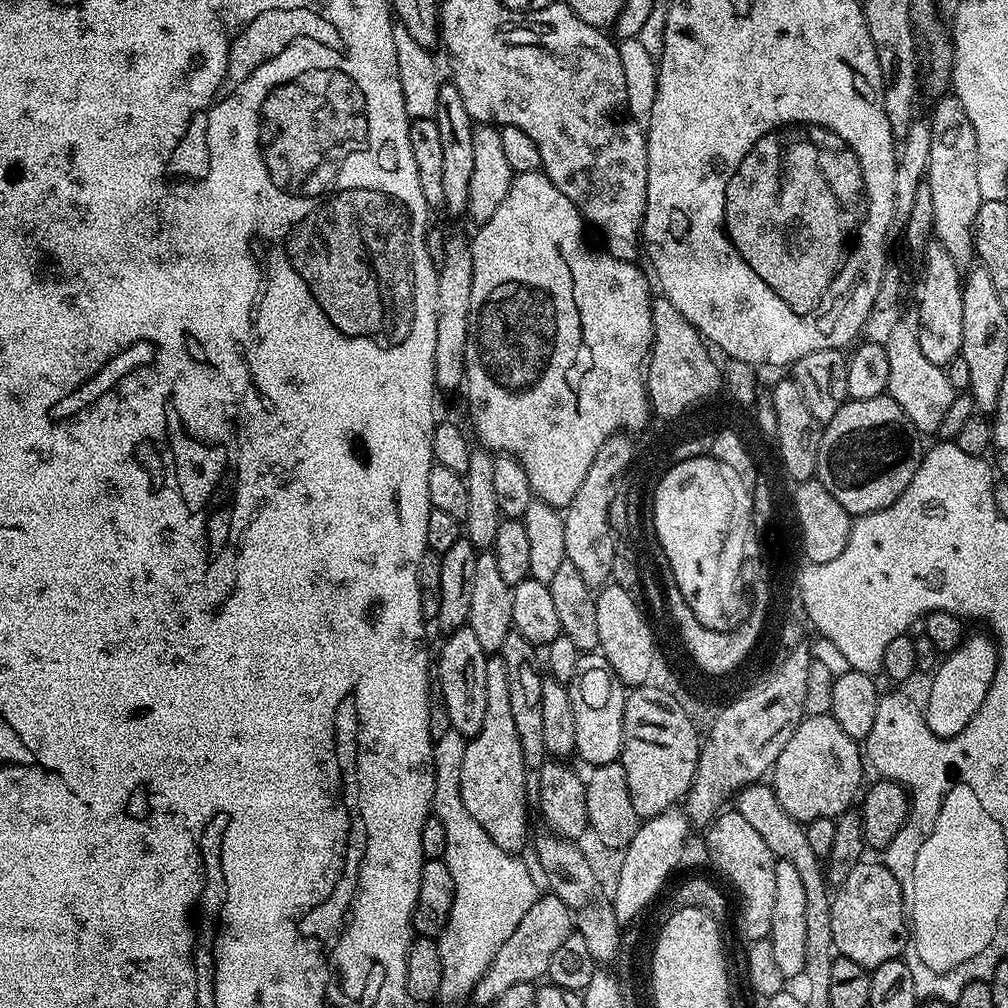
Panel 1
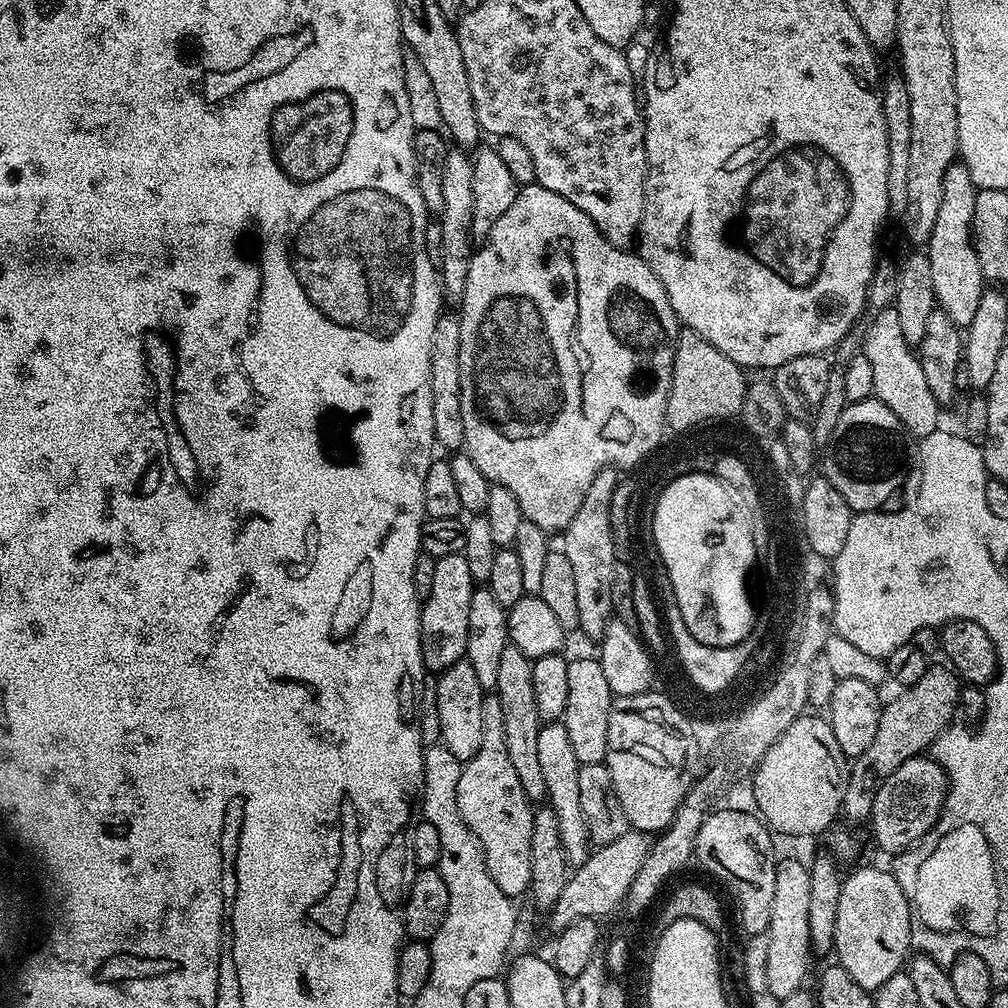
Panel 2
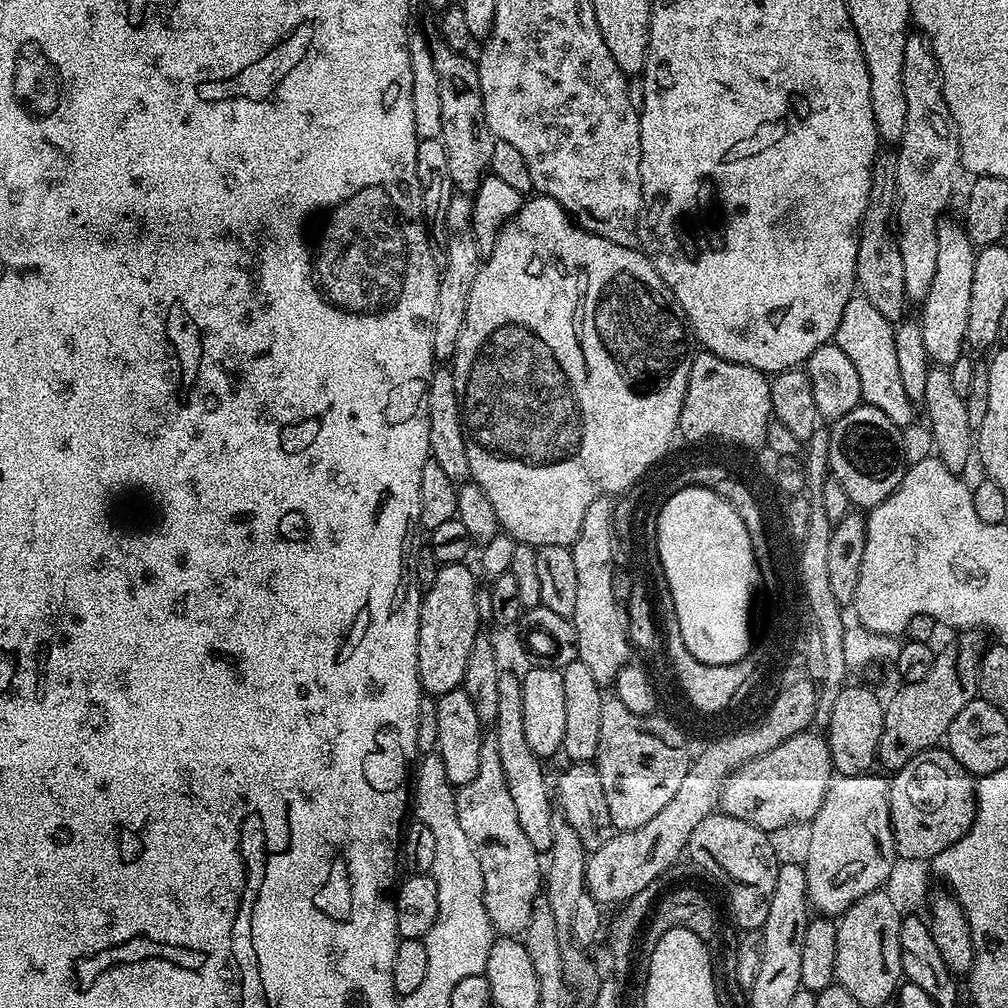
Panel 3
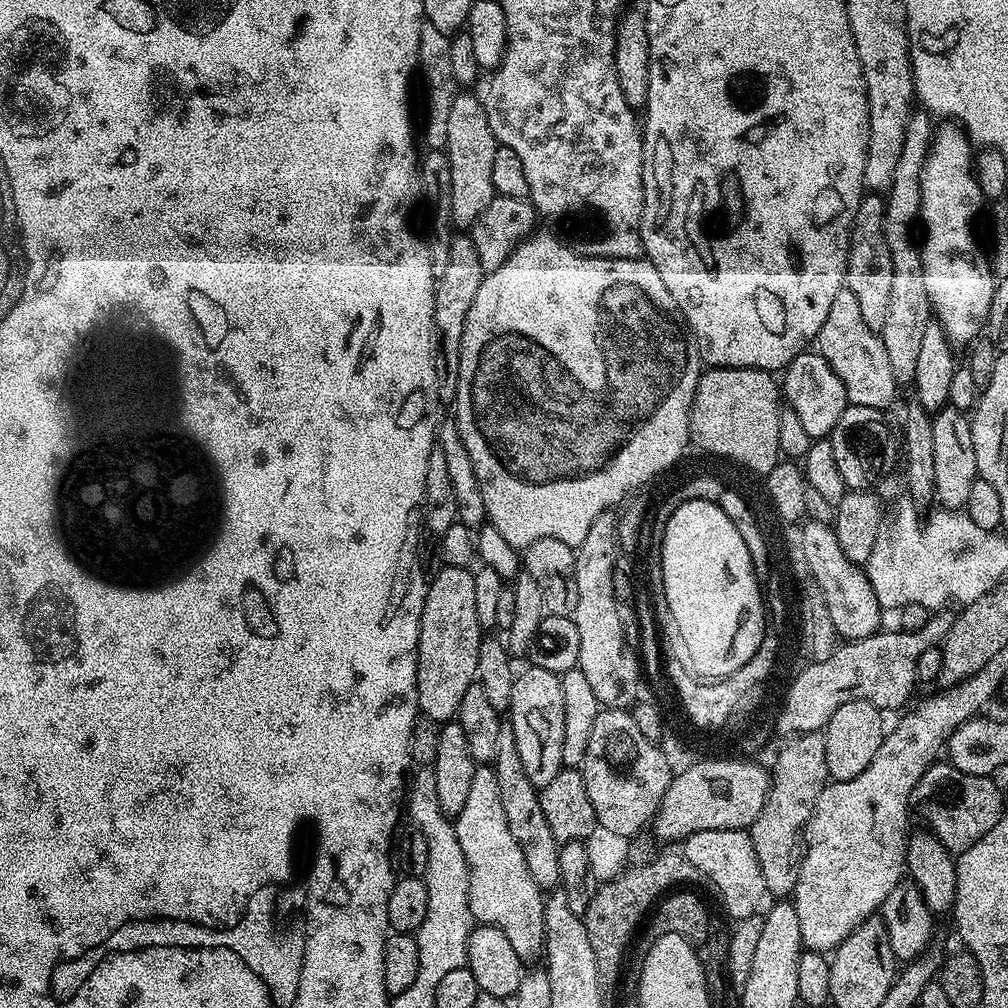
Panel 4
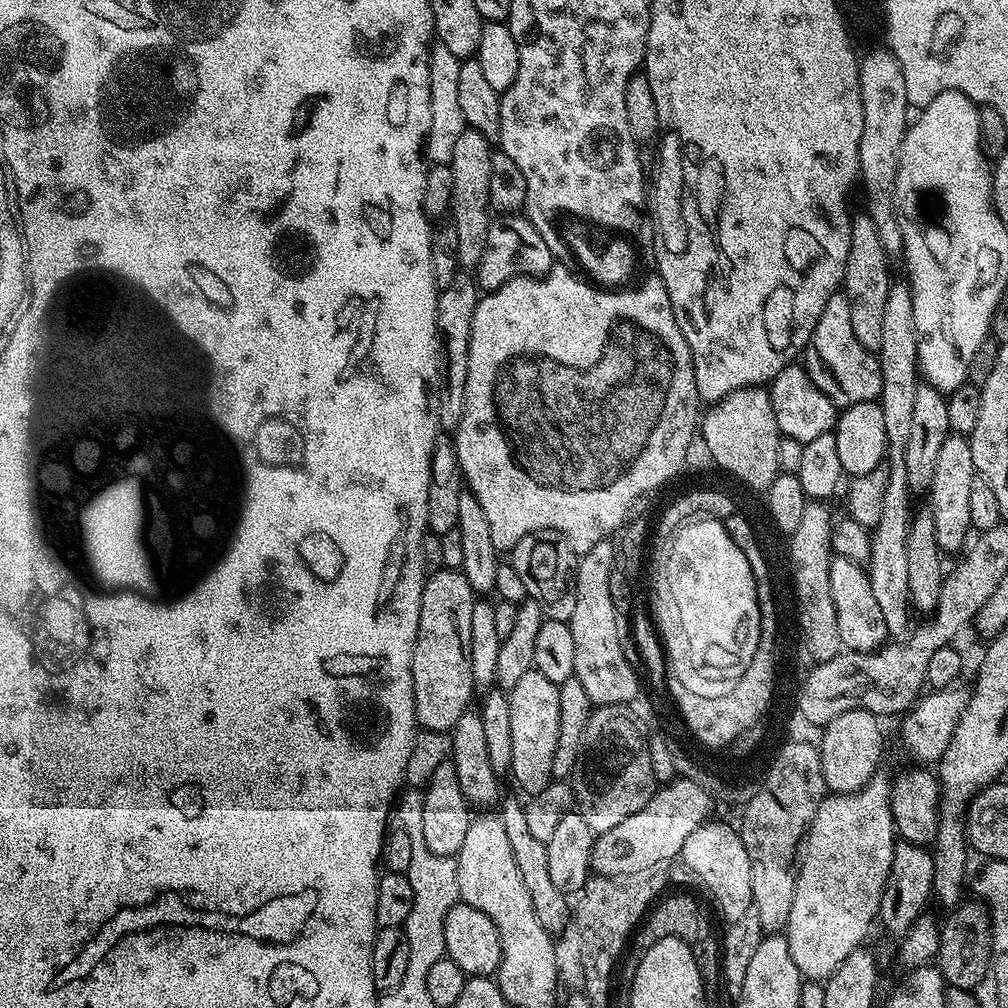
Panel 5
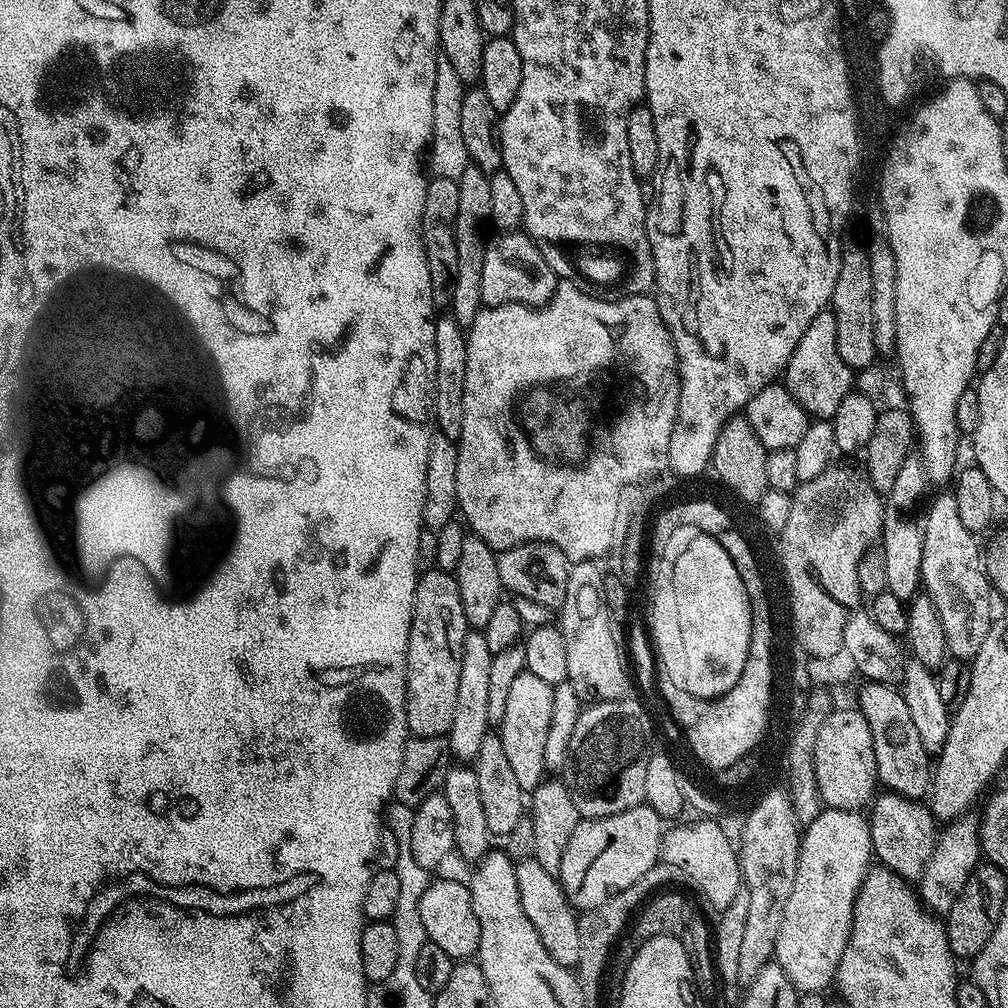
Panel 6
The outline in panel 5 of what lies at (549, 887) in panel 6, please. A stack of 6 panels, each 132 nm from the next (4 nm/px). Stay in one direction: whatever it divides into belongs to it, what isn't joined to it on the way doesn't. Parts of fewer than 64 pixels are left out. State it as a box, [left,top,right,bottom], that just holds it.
[498,795,574,934]

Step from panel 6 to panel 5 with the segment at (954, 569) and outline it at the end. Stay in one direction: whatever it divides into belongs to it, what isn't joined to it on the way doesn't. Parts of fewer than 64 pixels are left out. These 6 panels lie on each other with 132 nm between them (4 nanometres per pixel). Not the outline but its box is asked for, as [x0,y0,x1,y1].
[930,434,978,554]

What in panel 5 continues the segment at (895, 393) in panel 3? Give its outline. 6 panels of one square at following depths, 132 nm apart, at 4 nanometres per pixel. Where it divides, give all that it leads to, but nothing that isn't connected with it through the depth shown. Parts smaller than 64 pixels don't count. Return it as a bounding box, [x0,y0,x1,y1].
[802,290,882,410]

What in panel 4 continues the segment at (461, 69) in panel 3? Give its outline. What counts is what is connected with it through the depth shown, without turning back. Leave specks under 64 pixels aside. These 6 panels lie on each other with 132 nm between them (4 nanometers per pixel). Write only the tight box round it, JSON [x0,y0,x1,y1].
[444,91,497,226]

